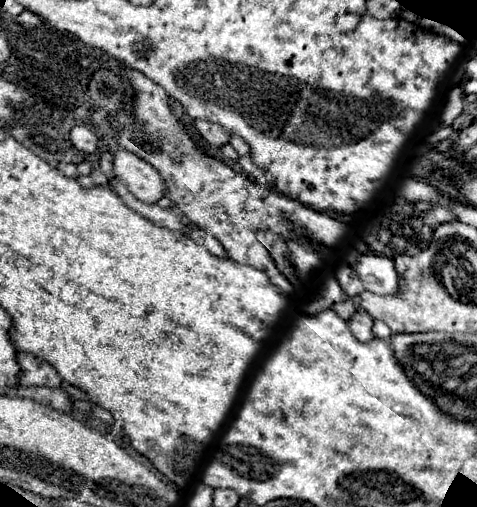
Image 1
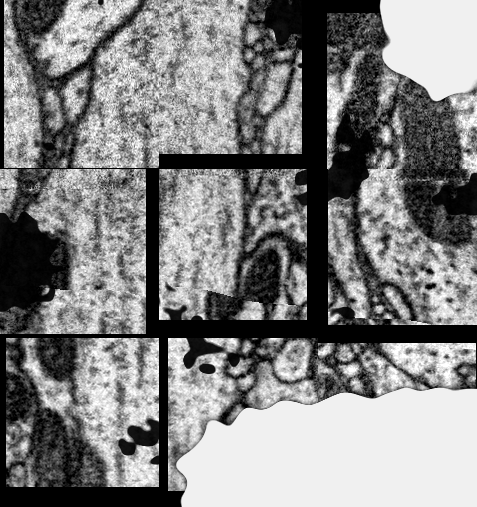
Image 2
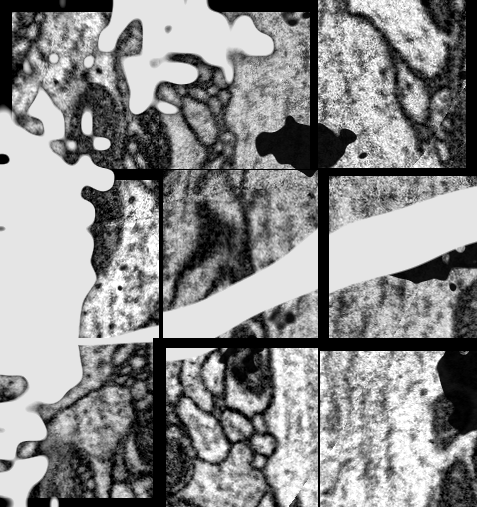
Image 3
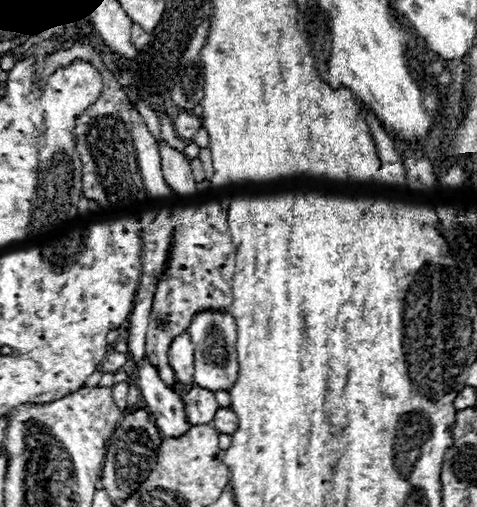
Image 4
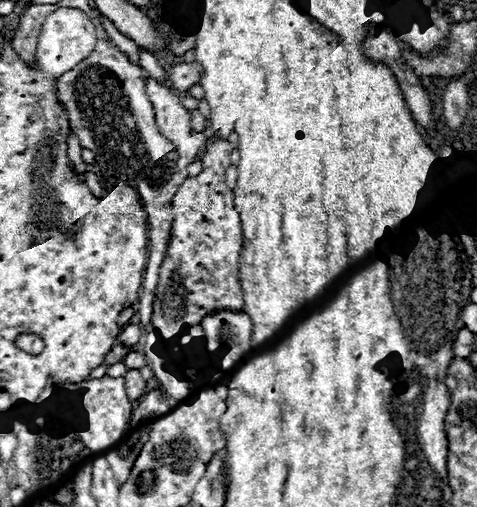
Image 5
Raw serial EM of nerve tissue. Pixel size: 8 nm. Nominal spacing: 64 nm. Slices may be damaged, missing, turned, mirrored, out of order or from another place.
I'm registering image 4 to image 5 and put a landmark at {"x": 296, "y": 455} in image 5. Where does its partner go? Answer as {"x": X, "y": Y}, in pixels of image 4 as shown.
{"x": 299, "y": 504}

